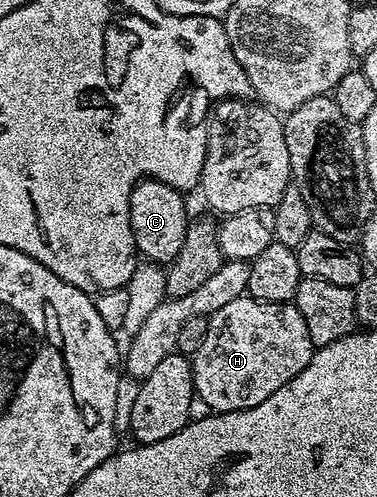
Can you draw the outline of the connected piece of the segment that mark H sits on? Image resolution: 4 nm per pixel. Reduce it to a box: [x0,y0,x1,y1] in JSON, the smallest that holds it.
[192,294,315,413]

